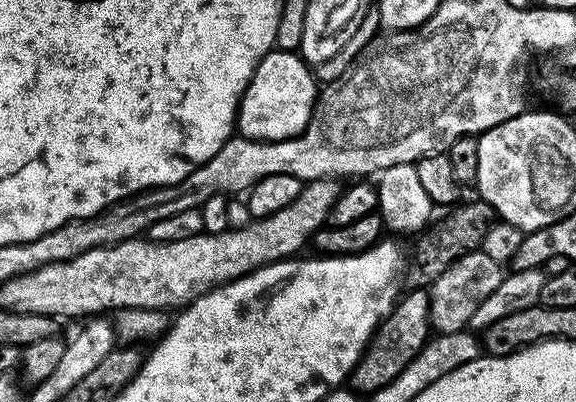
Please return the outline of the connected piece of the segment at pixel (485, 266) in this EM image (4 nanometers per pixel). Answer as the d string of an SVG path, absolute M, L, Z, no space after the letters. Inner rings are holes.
M482 251L467 253L461 259L454 261L429 287L432 330L436 334L464 332L477 307L501 286L505 278L503 269L504 266L500 262L489 259L489 255L485 255Z

